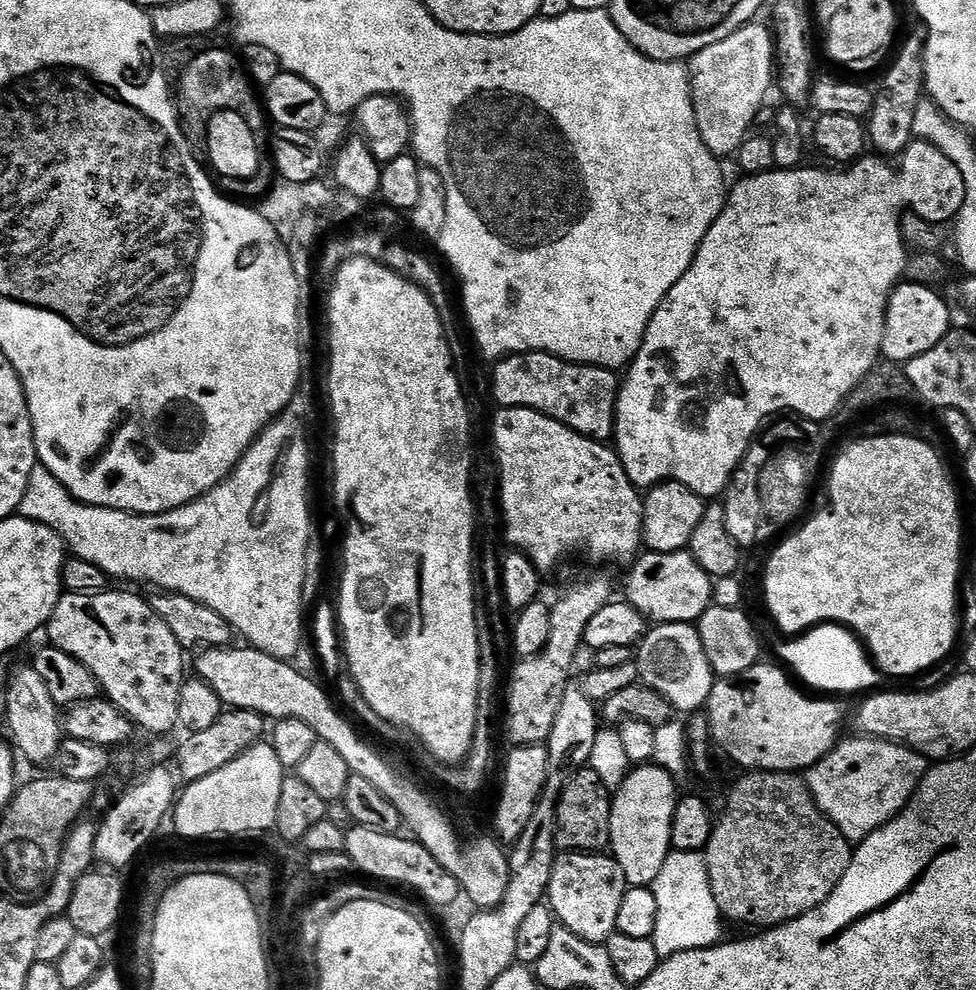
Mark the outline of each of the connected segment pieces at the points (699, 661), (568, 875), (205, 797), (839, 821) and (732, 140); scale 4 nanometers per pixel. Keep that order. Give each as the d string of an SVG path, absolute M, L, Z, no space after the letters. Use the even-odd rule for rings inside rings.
M655 625L640 641L634 663L640 671L642 683L662 694L677 713L696 714L707 705L714 673L706 658L706 650L702 650L702 638L693 625Z
M561 851L552 867L546 903L560 926L588 943L605 945L617 933L618 909L629 887L615 856Z
M261 742L245 750L220 770L189 783L174 805L176 832L188 840L207 836L240 836L243 832L264 832L273 827L278 814L278 794L286 769L278 762L271 743Z
M857 735L856 740L841 739L836 749L826 758L822 758L813 766L807 769L806 783L812 791L816 804L824 811L826 818L842 830L842 834L850 842L865 840L870 834L874 834L883 824L888 824L901 812L912 800L924 774L928 771L930 764L925 757L904 744L895 744L889 740L875 740L872 736Z
M760 22L744 24L730 38L706 46L706 50L696 53L690 60L690 83L692 85L692 105L696 115L698 134L702 142L718 158L735 157L742 142L748 139L756 123L756 116L765 107L768 87L774 84L774 36L760 25Z

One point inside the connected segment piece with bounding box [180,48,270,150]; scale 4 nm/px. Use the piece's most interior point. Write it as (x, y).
(215, 80)

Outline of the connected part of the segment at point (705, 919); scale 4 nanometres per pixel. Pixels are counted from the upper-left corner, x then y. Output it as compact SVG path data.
M671 851L658 870L658 878L650 885L658 902L658 923L654 925L652 942L662 958L682 954L688 950L715 948L721 943L726 927L714 902L714 890L710 890L710 874L706 874L706 858L703 852Z

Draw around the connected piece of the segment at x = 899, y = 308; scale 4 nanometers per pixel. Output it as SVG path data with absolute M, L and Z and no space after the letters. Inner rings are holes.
M901 282L888 300L880 347L883 359L888 362L907 362L918 358L918 354L926 354L926 350L938 346L938 342L942 342L952 327L952 312L932 286L924 282Z

